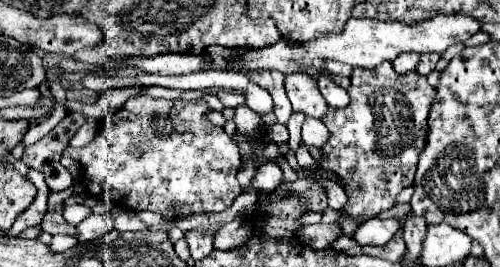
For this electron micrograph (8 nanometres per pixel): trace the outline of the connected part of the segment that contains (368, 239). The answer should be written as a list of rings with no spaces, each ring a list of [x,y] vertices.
[[[370,218],[358,226],[358,230],[354,232],[354,240],[358,242],[358,246],[386,246],[396,232],[398,230],[394,218],[388,220]]]

